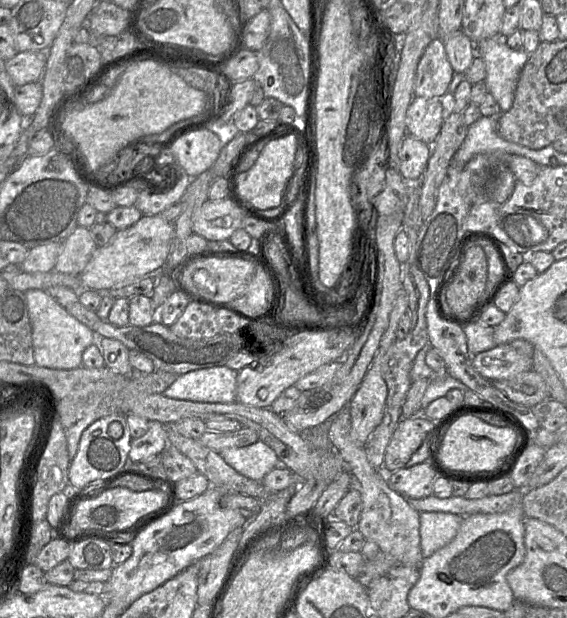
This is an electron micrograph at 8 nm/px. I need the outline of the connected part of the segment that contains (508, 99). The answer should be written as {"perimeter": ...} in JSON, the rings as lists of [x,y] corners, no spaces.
{"perimeter":[[[493,37],[475,44],[476,53],[479,54],[486,67],[485,83],[501,111],[508,111],[514,99],[515,88],[521,70],[531,54],[523,48],[511,49],[501,37]]]}

